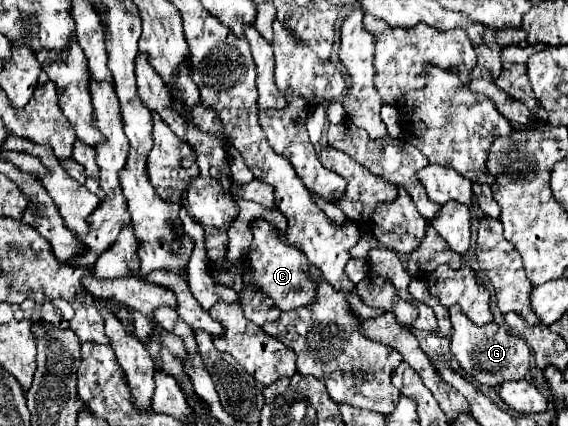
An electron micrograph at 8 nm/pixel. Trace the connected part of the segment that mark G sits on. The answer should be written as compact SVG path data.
M457 305L449 307L449 313L451 313L451 325L453 325L451 353L467 375L471 375L477 383L489 385L489 387L499 387L505 381L525 379L529 371L531 351L521 337L511 335L503 325L497 325L497 323L487 323L479 327L471 323L461 313L461 309L457 309Z

